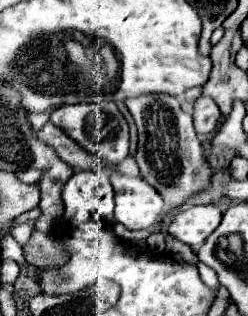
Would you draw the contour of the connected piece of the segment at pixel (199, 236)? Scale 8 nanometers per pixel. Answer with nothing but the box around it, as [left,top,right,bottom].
[168,204,222,250]

